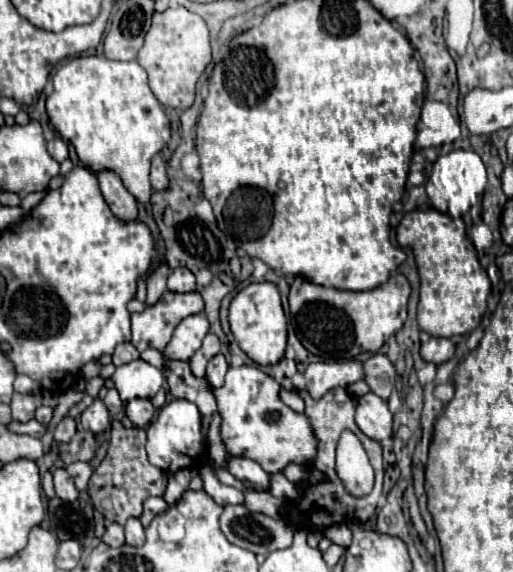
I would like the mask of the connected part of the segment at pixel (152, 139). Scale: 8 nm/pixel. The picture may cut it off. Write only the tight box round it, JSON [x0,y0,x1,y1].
[46,55,170,213]

